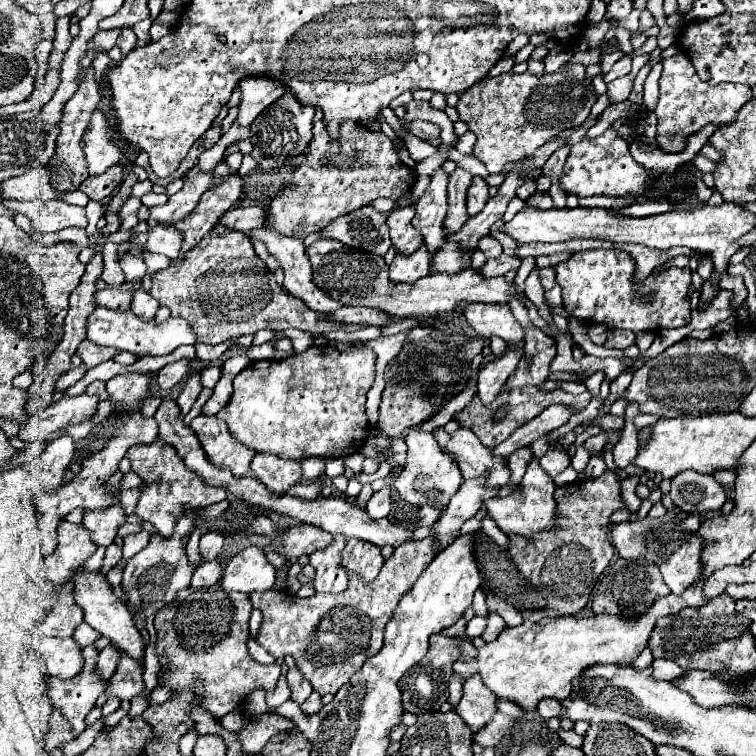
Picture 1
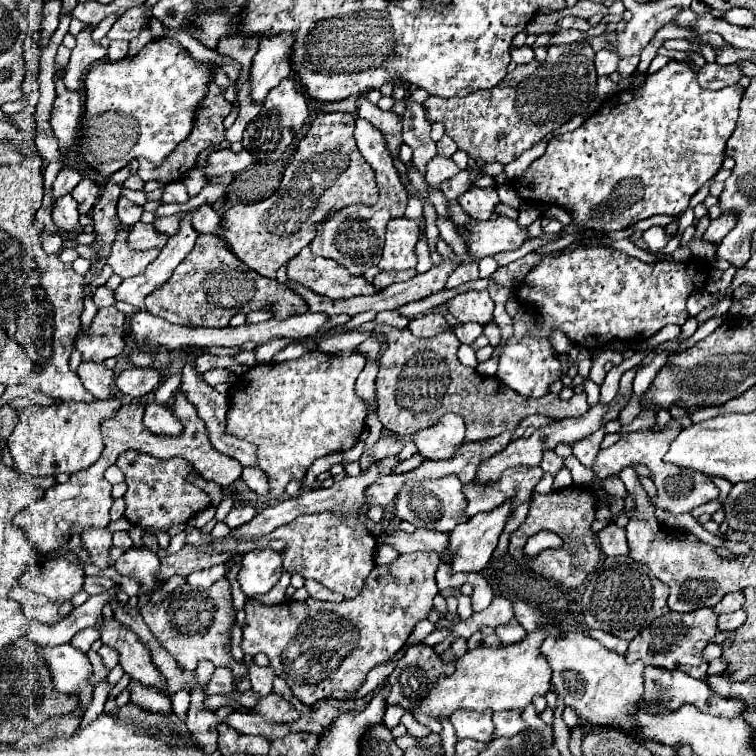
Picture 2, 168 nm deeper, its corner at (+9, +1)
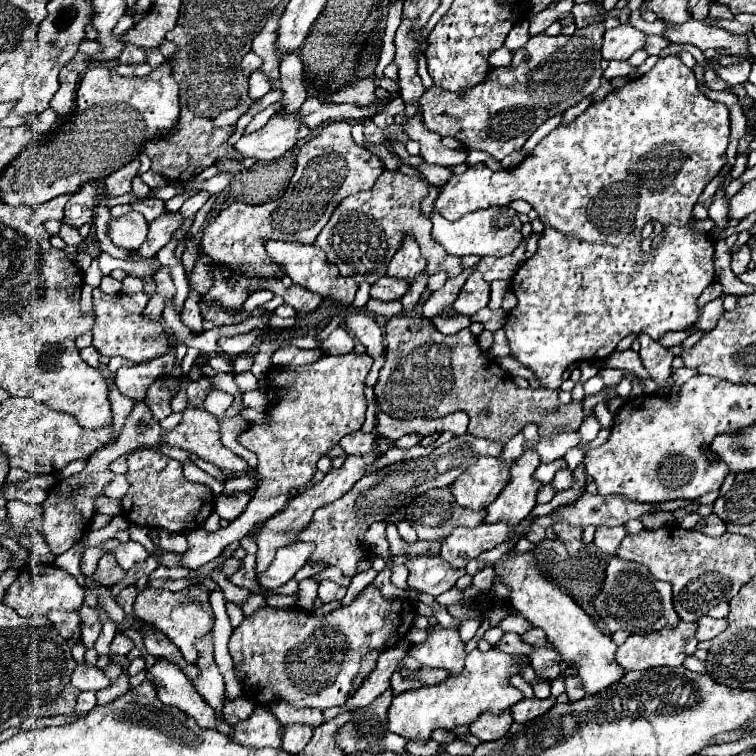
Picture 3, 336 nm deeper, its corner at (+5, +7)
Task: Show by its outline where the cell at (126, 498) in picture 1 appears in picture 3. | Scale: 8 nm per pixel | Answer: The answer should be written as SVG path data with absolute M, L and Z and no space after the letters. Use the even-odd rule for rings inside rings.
M100 497L96 501L96 513L108 513L108 515L120 515L122 513L122 501L120 499L110 499L110 497Z

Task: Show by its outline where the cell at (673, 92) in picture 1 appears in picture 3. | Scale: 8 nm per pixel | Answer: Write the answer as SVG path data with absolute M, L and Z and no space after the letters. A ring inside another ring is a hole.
M670 55L670 57L658 59L658 63L646 75L642 75L638 79L630 79L624 87L614 89L612 93L608 93L600 101L594 101L574 123L570 123L566 127L564 125L556 127L514 169L504 169L504 171L494 173L486 165L478 163L474 167L468 167L468 171L462 175L452 175L452 181L448 181L448 185L444 185L440 189L440 197L436 199L434 209L440 211L440 215L446 217L448 221L458 221L462 215L478 211L478 209L506 207L514 199L524 199L538 211L538 217L544 223L544 235L540 239L540 247L538 247L536 255L526 259L524 265L520 265L520 269L512 277L512 291L518 299L518 305L508 313L508 321L504 325L504 331L508 337L510 355L534 373L534 377L538 379L542 389L560 389L562 373L572 363L584 361L584 359L586 361L590 361L590 359L602 361L604 357L608 357L608 353L612 353L616 349L620 339L624 339L626 335L646 333L658 341L666 331L682 331L682 329L686 329L686 325L696 321L696 299L715 279L714 267L712 267L714 265L714 241L710 241L708 233L690 231L688 225L690 225L692 207L694 207L698 195L718 175L718 171L728 163L726 161L728 137L730 137L730 111L728 111L728 107L724 103L716 103L716 101L708 99L698 89L694 71L688 69L676 55ZM650 221L662 223L668 231L666 231L664 241L652 253L644 253L640 249L640 241L642 241L640 233L642 233L642 227ZM548 225L552 229L556 229L556 233L548 233Z

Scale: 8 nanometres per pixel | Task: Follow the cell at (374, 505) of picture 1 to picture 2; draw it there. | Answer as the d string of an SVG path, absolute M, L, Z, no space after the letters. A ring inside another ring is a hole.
M368 355L366 357L366 367L362 369L358 381L356 381L356 393L370 405L376 405L376 393L374 393L374 379L376 379L376 373L378 373L378 361L370 359Z

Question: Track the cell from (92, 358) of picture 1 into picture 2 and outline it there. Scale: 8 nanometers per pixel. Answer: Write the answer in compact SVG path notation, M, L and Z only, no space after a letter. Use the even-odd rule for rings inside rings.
M116 307L98 309L90 327L76 337L76 349L84 361L106 361L124 353L128 337L128 317Z

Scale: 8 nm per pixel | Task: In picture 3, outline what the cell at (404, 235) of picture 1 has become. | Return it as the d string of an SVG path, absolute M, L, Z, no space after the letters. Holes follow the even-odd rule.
M404 237L388 265L388 275L412 281L412 277L422 269L426 269L426 259L422 257L418 243L414 241L414 237Z

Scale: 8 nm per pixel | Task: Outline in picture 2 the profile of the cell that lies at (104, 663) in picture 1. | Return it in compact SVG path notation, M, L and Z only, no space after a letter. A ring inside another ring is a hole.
M102 645L98 653L100 653L100 657L104 659L104 665L106 665L108 669L114 669L114 667L118 665L120 655L118 655L118 651L116 651L116 649L112 649L112 647L108 647L108 645Z

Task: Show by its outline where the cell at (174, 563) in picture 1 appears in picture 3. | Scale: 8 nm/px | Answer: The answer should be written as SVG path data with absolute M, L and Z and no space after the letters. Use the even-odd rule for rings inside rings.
M128 541L128 543L122 543L120 547L114 549L116 553L116 559L118 559L118 565L128 571L130 567L134 567L136 563L144 561L150 553L140 545L140 543L134 543L134 541Z

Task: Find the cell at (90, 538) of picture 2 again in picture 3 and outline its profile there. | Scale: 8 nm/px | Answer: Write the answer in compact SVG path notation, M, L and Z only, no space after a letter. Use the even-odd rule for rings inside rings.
M104 551L104 555L98 561L94 579L104 585L104 587L112 587L116 581L120 581L120 577L124 577L124 571L116 565L114 553L112 551Z

